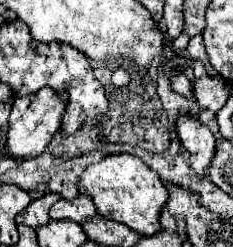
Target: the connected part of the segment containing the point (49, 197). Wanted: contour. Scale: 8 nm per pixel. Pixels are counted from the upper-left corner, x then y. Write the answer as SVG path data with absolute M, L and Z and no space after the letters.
M45 194L37 200L33 200L25 212L21 214L21 222L29 228L39 228L43 224L49 222L49 208L59 200L61 196L53 196L53 194Z

